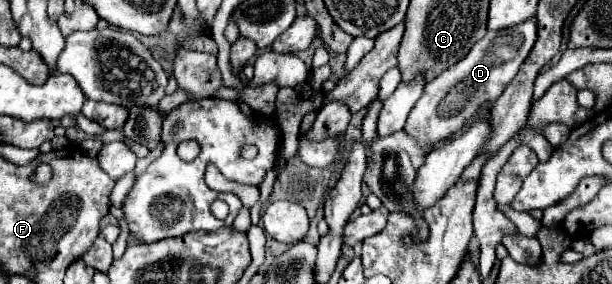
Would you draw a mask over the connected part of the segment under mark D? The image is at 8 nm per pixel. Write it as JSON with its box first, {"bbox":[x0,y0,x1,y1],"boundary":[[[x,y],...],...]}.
{"bbox":[403,17,537,155],"boundary":[[[535,17],[509,29],[487,31],[483,41],[477,41],[477,45],[473,45],[465,59],[461,59],[457,65],[453,65],[453,69],[447,69],[445,73],[441,73],[439,77],[425,85],[423,95],[411,109],[403,129],[411,139],[419,143],[423,155],[431,153],[441,141],[447,141],[451,135],[459,133],[467,119],[471,119],[481,105],[497,101],[505,85],[517,75],[517,69],[531,53],[535,41],[537,41]]]}

